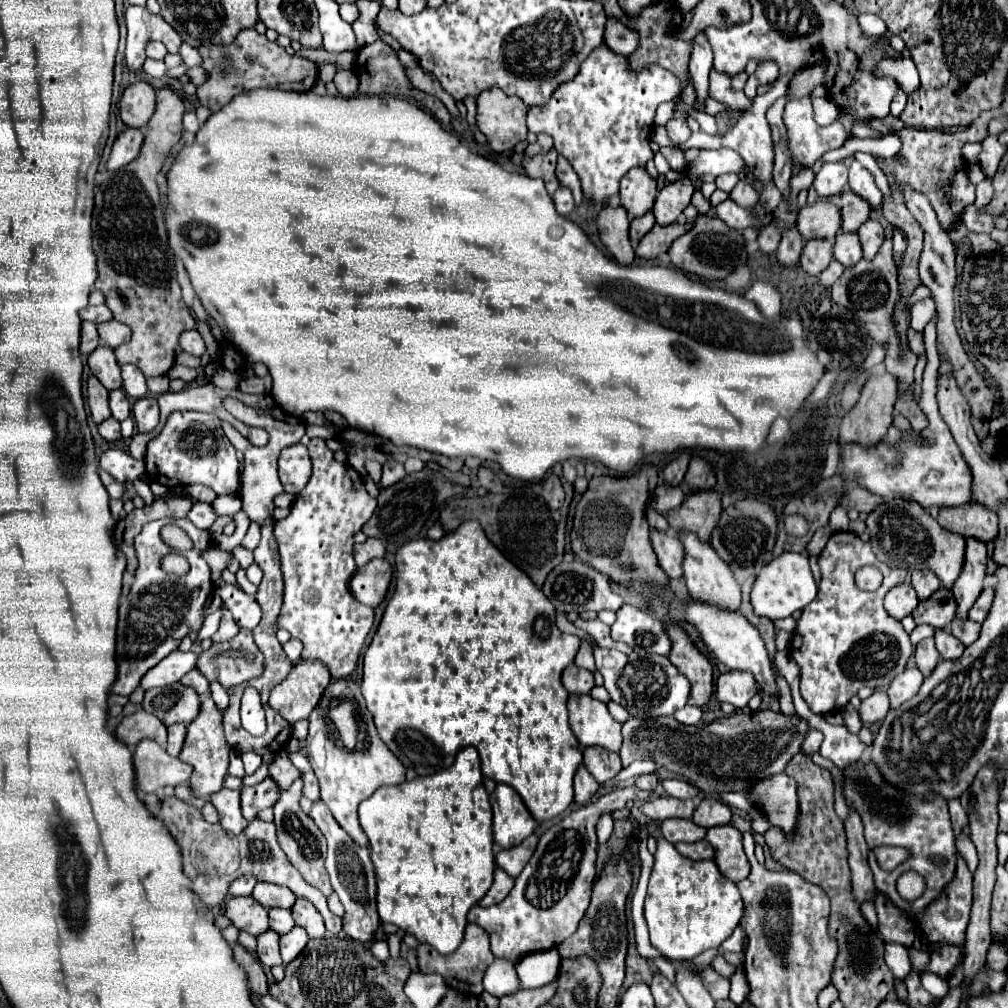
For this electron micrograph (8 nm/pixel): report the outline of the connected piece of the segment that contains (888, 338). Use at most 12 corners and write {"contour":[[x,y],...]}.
{"contour":[[888,237],[872,261],[844,269],[832,301],[852,311],[878,343],[900,391],[916,355],[898,361],[892,311],[898,271]]}

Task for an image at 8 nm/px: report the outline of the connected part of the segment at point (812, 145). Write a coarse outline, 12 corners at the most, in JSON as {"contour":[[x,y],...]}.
{"contour":[[810,97],[788,101],[792,157],[812,165],[848,137],[838,121],[814,123]]}

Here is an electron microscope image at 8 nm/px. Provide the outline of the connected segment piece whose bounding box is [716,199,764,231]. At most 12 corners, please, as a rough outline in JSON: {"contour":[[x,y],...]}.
{"contour":[[730,199],[716,207],[730,229],[764,227],[752,209],[744,209]]}

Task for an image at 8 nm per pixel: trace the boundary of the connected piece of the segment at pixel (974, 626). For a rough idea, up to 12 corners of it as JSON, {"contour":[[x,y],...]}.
{"contour":[[952,621],[950,633],[964,645],[980,635],[980,623]]}

